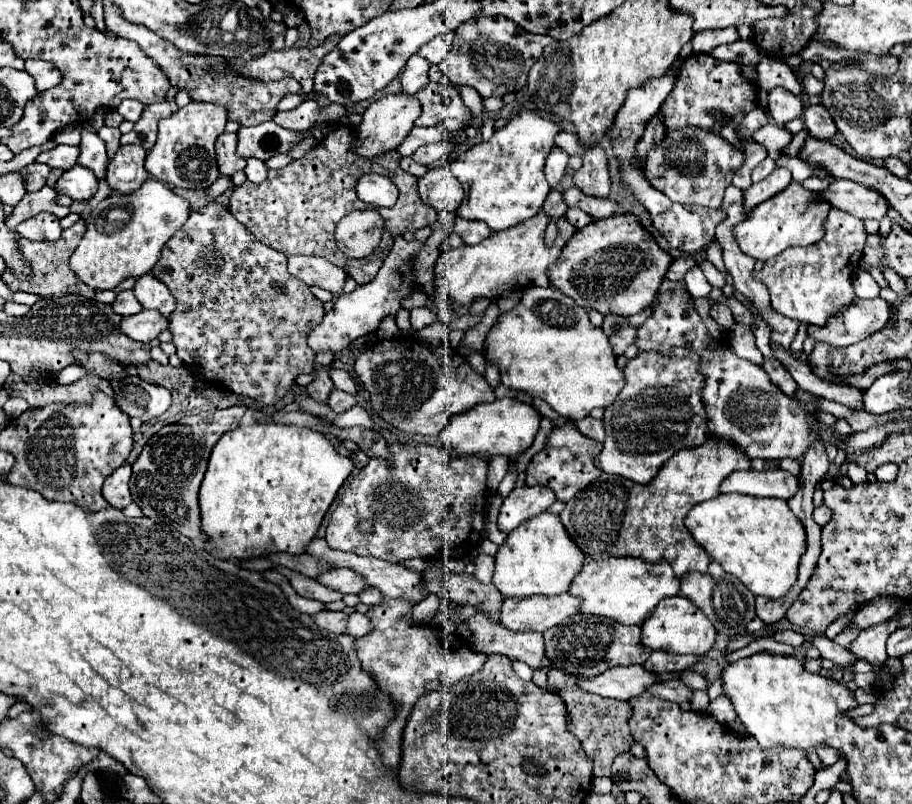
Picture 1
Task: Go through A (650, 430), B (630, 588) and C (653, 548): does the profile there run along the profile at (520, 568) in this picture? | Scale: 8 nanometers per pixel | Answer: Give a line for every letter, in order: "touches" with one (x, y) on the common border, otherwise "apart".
A: apart
B: touches (576, 574)
C: touches (571, 538)

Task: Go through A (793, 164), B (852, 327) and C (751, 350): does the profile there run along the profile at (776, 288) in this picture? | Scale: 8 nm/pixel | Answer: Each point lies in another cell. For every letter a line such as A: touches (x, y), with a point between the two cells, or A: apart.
A: apart
B: touches (833, 316)
C: apart

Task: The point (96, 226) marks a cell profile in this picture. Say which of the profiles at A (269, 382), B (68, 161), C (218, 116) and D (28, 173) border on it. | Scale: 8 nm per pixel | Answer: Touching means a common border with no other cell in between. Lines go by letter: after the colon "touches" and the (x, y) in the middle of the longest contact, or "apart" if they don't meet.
A: touches (168, 240)
B: apart
C: touches (161, 181)
D: apart

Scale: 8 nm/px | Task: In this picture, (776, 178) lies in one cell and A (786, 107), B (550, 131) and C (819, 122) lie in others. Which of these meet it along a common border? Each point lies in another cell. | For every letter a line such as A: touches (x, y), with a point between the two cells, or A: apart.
A: apart
B: apart
C: apart

